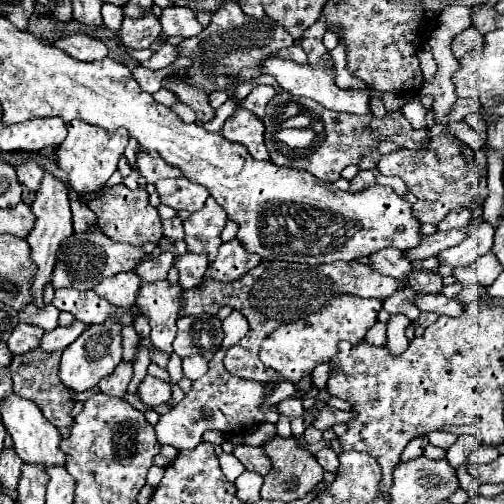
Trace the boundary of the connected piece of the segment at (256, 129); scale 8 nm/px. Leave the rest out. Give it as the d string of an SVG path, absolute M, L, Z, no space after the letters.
M239 106L235 114L225 120L221 136L229 142L243 144L255 160L269 160L269 152L263 144L263 130L263 122L255 114Z

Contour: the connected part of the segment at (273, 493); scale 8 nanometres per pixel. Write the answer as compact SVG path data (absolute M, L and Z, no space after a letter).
M275 436L269 444L265 444L265 454L271 460L273 468L265 476L265 482L261 486L261 498L263 500L281 500L281 502L291 502L307 496L321 480L323 480L323 468L315 462L313 454L297 446L297 440L291 436L287 440Z

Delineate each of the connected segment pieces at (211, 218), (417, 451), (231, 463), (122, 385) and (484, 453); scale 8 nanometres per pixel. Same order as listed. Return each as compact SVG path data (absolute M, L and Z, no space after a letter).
M207 198L199 212L193 212L185 222L185 244L189 252L207 252L209 260L215 260L217 248L221 246L221 230L225 228L225 210Z
M419 436L419 438L411 440L411 442L405 446L403 454L401 454L401 462L409 462L409 460L413 460L413 458L419 458L419 456L423 454L425 444L427 444L427 438L425 438L425 436Z
M223 452L223 454L219 456L219 462L221 462L221 470L223 470L225 478L231 480L231 482L235 482L235 480L245 472L243 464L241 464L233 454L225 454L225 452Z
M121 362L115 372L107 378L103 378L99 382L99 392L107 394L107 396L115 396L115 398L123 398L123 394L127 392L127 386L133 378L133 366L129 362Z
M479 446L479 448L469 456L469 462L487 464L487 462L493 462L497 456L499 456L499 452L497 452L495 448L483 448L483 446Z

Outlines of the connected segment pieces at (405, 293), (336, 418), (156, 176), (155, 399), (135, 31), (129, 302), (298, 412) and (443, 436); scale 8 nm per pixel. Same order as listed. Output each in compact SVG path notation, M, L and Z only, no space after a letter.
M403 288L401 292L389 296L387 300L383 300L383 308L389 312L389 314L405 314L411 321L416 320L421 311L413 304L415 302L415 292L409 290L409 288Z
M315 402L315 408L319 410L319 416L315 418L313 426L315 426L317 430L321 430L321 432L327 430L327 428L331 428L331 426L337 424L337 422L349 422L351 418L357 416L355 412L345 412L345 410L337 410L337 408L327 408L325 402Z
M145 152L137 154L137 168L141 172L141 176L147 180L147 184L155 184L161 178L181 178L181 170L175 166L169 166L167 162L163 162L161 158L151 158Z
M147 376L141 386L139 386L139 398L147 404L147 406L159 406L163 402L169 400L169 384L165 380L159 380L159 378L153 378L153 376Z
M143 14L143 18L125 18L121 26L123 44L135 50L149 48L161 36L159 20L153 14Z
M121 272L113 278L101 280L97 286L93 286L95 294L105 298L111 304L119 306L133 306L137 292L139 292L139 276L135 272Z
M289 398L289 400L283 400L279 404L279 412L285 414L287 418L293 418L293 416L303 416L303 402L299 398Z
M431 432L431 434L427 434L427 438L433 446L439 446L443 450L449 450L457 442L457 436L447 434L447 432Z

